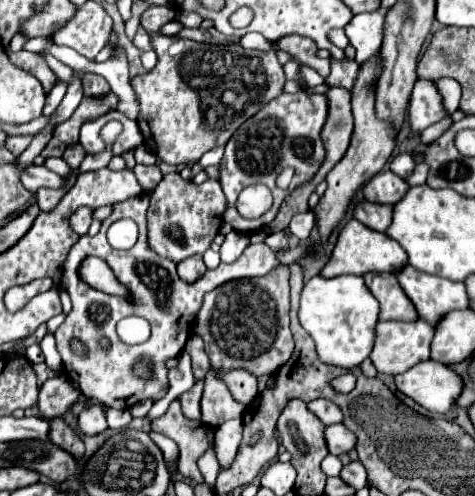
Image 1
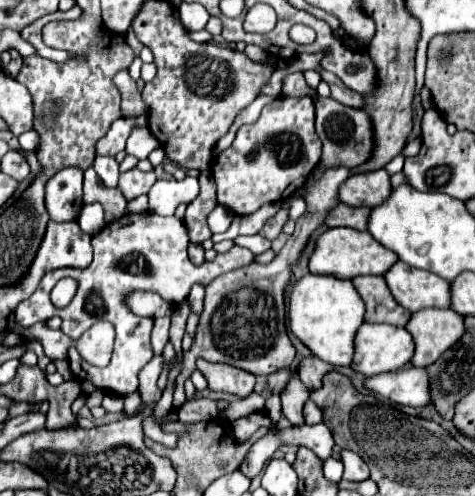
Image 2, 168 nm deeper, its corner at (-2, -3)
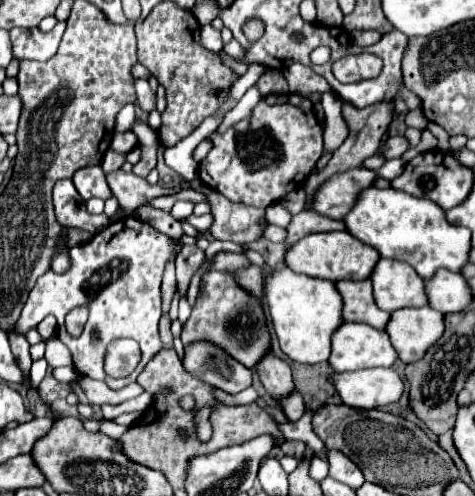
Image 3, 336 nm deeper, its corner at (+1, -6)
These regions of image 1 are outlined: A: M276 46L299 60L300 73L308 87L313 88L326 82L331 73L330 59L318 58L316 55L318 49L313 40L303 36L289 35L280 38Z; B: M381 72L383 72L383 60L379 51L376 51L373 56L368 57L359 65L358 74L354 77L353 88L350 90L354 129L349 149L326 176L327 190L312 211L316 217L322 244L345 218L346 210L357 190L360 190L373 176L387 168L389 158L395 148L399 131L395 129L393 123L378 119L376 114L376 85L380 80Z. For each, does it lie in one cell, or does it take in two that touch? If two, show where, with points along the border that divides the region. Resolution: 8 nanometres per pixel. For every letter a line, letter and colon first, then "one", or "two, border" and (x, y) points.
A: two, border (301, 65), (309, 65), (326, 79)
B: one

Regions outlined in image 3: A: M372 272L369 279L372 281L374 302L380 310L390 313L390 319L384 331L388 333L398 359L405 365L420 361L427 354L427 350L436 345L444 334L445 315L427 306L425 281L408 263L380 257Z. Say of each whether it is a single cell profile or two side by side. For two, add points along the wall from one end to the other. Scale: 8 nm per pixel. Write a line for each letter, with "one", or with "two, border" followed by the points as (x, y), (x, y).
A: two, border (426, 305), (418, 307), (407, 306), (395, 309), (390, 313)

